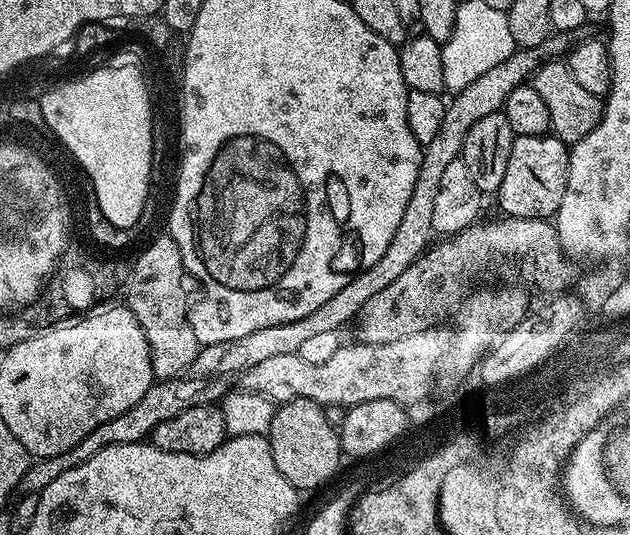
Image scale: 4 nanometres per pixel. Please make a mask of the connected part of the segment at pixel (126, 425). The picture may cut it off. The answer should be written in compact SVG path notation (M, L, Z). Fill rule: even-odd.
M552 31L550 38L541 42L541 46L518 49L509 58L505 58L505 62L501 62L501 66L493 66L493 70L489 70L489 74L481 74L481 78L477 78L477 82L473 82L465 90L450 97L451 100L447 104L445 119L442 120L440 129L437 130L433 142L426 144L423 149L421 170L417 170L417 183L413 186L413 194L409 194L409 202L405 206L401 226L397 226L397 230L393 234L393 242L389 242L389 250L385 250L381 262L373 262L373 266L369 266L364 272L353 277L349 286L337 290L337 294L333 294L333 298L329 298L329 302L317 306L317 310L313 310L313 314L305 314L305 318L297 318L297 322L285 322L281 326L265 326L265 330L253 330L253 334L245 334L245 338L202 345L199 356L191 365L186 378L160 380L152 383L145 398L141 398L141 402L137 402L137 406L129 406L129 410L125 410L125 414L117 414L117 418L113 418L109 422L97 426L89 434L85 434L85 438L81 438L81 442L77 442L77 446L73 446L73 450L51 456L47 460L36 459L27 472L26 479L32 480L36 486L42 486L47 483L52 470L60 472L73 470L73 466L93 458L93 454L105 450L105 446L138 444L146 441L150 437L151 431L157 426L161 426L161 422L165 422L165 418L173 418L173 414L181 414L181 410L192 408L192 406L215 404L222 401L223 397L232 391L233 385L243 375L243 372L259 365L264 358L273 358L277 354L293 354L300 349L300 345L304 341L310 340L312 336L330 331L339 332L343 329L342 327L350 319L352 321L358 317L365 302L369 302L369 298L381 294L381 290L385 290L385 286L390 286L399 275L405 274L405 270L409 270L409 266L413 266L413 262L417 262L420 256L427 251L436 235L432 215L437 193L441 187L441 177L445 175L449 162L462 157L463 139L467 137L469 130L473 126L477 126L477 122L481 122L481 118L500 111L505 98L509 98L509 94L513 94L513 90L517 90L517 86L528 83L541 65L549 60L566 57L576 43L576 33Z

